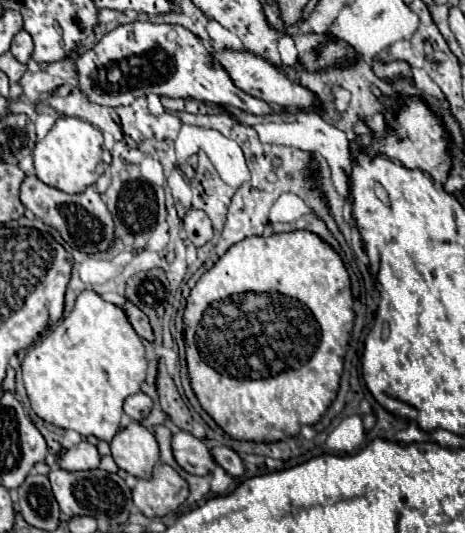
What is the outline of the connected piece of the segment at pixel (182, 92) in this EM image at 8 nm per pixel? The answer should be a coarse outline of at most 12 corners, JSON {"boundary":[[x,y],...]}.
{"boundary":[[131,22],[75,58],[81,94],[273,114],[183,26]]}

